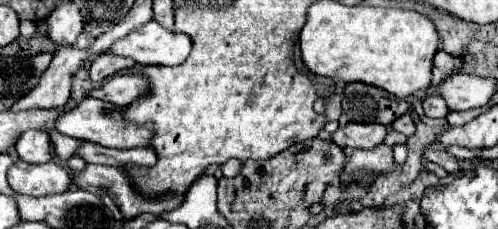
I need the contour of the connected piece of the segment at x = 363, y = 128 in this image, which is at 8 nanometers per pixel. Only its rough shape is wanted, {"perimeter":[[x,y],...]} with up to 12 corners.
{"perimeter":[[347,123],[331,139],[343,149],[375,149],[387,127]]}

